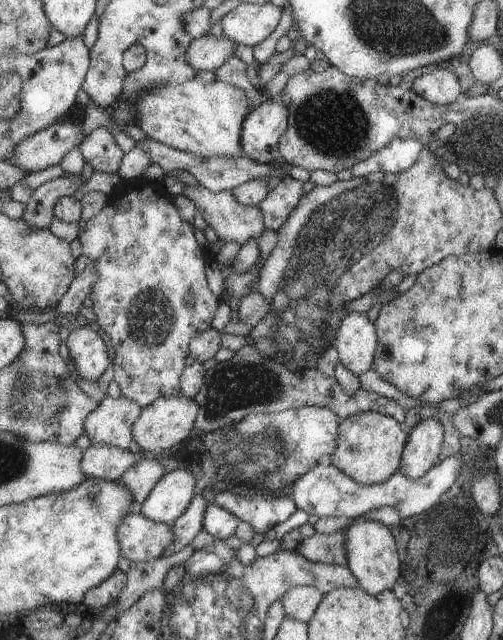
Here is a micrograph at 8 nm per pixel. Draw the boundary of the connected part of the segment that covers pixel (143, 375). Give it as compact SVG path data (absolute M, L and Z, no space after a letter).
M144 179L123 180L109 204L88 220L86 230L79 234L88 266L98 275L89 296L97 317L94 325L106 334L110 346L114 346L114 380L118 382L122 395L134 400L141 408L150 406L160 396L181 394L188 344L192 338L212 327L218 306L216 296L208 288L206 256L202 254L205 250L200 248L194 236L194 226L180 216L180 210L172 204L168 194L156 190Z

